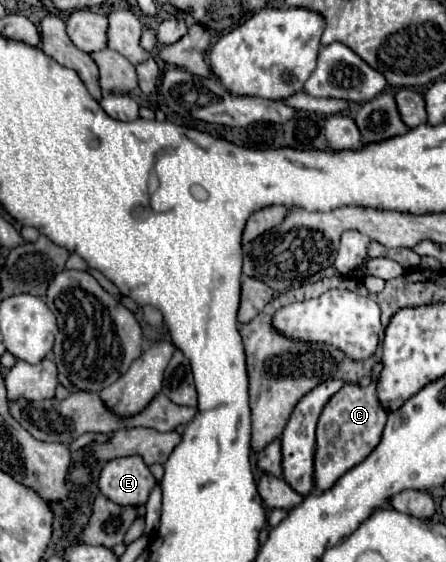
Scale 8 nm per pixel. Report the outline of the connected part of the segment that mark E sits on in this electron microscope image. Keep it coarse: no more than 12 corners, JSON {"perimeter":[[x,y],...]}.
{"perimeter":[[138,455],[108,461],[100,493],[122,507],[146,505],[154,475]]}

